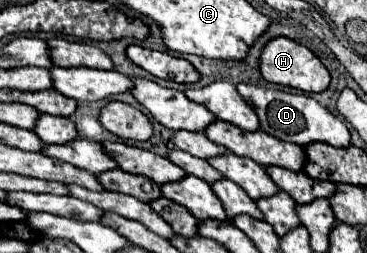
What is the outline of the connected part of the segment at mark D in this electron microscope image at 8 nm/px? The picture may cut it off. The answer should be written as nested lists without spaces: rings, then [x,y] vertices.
[[[245,83],[237,85],[237,91],[255,109],[255,113],[261,121],[261,129],[281,141],[291,141],[297,145],[309,145],[309,143],[321,141],[331,147],[349,147],[351,145],[351,133],[349,133],[347,125],[339,117],[335,117],[329,109],[321,107],[313,97],[245,85]]]

